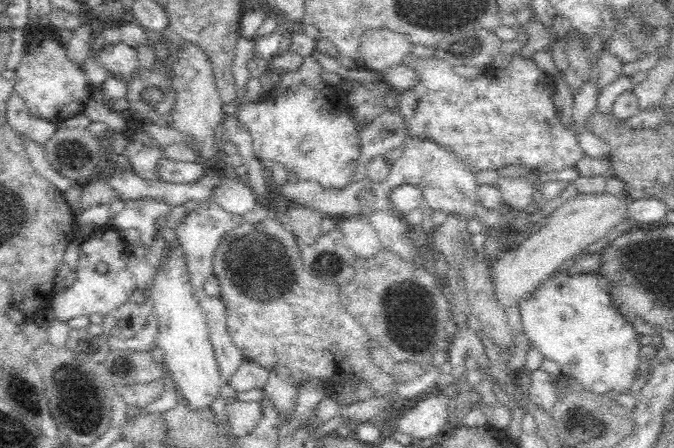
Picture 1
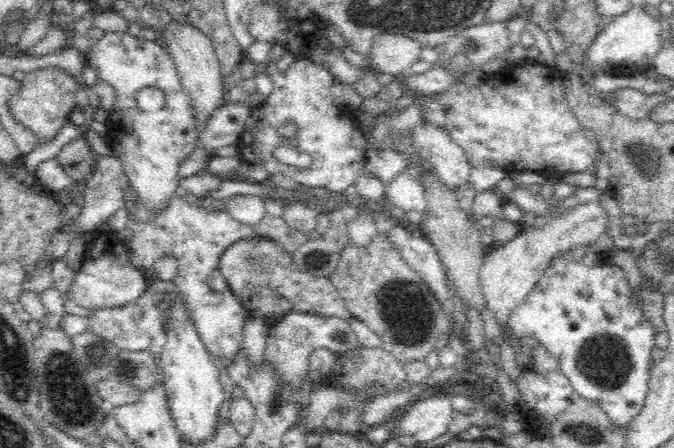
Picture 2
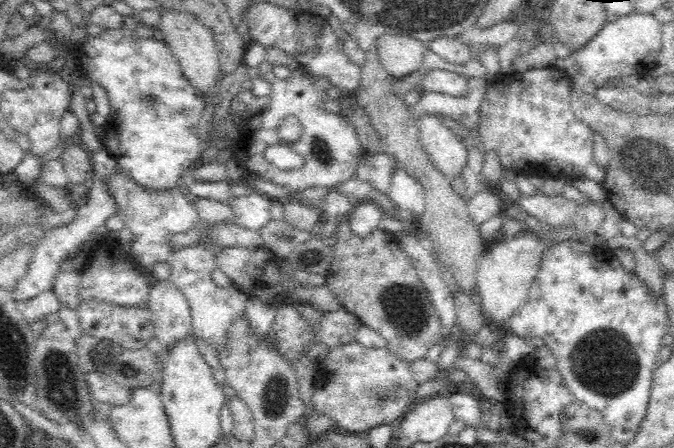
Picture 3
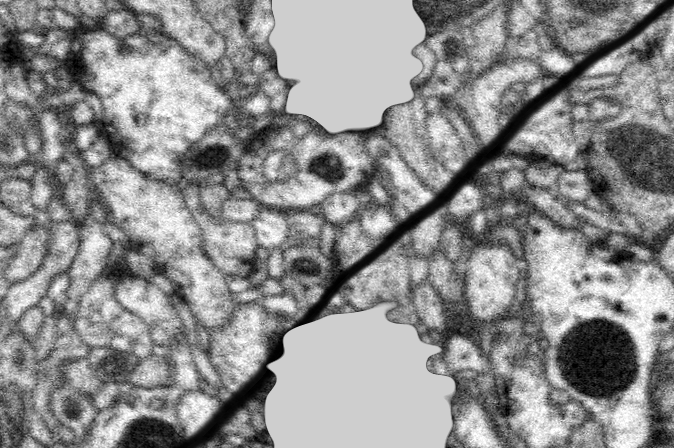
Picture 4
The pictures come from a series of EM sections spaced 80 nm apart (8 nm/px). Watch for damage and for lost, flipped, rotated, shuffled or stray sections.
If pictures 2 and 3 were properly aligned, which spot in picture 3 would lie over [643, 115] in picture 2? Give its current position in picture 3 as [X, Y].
[643, 115]

